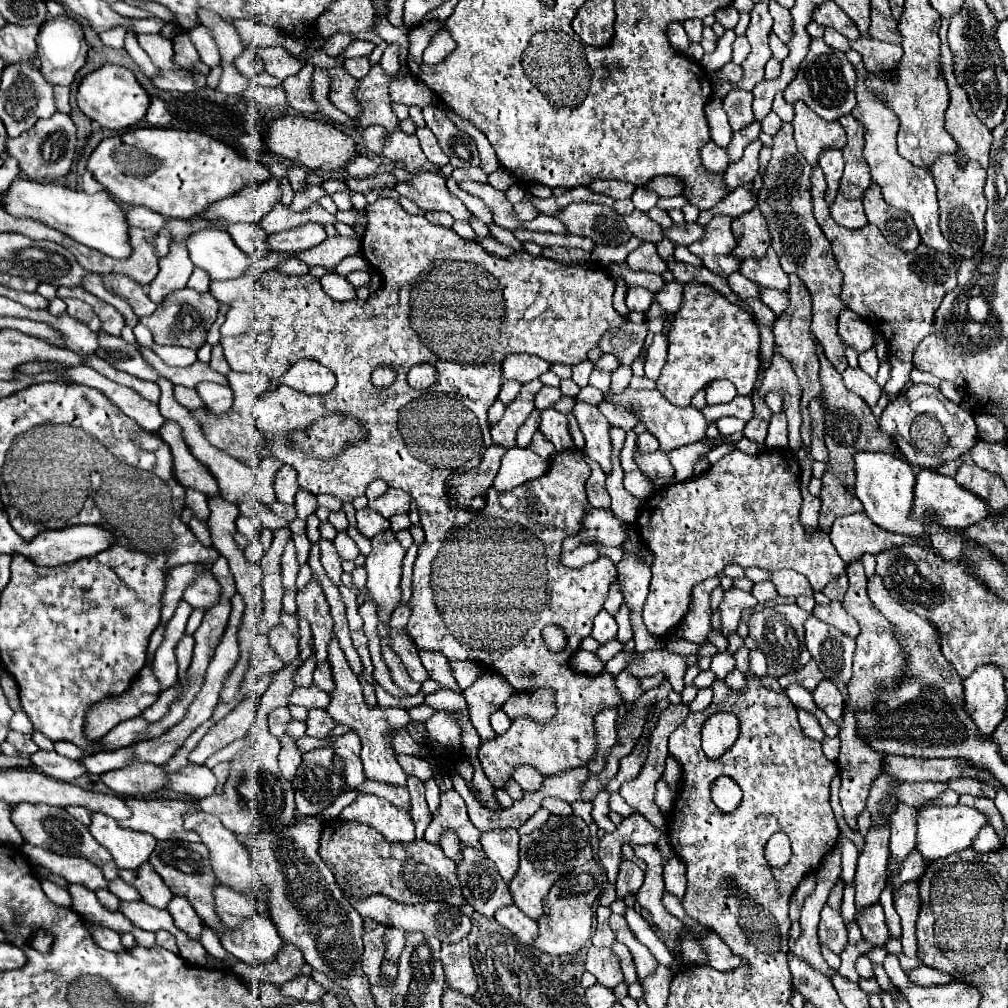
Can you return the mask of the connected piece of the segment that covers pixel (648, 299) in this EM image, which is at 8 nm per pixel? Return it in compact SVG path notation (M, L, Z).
M627 288L625 304L631 312L645 312L653 302L653 294L645 288Z

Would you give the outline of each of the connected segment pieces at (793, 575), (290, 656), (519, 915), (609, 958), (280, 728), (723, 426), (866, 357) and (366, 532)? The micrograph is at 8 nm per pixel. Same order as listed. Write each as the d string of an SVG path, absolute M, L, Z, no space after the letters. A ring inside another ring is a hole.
M777 570L771 574L771 582L781 596L813 596L813 590L805 576L795 570Z
M275 626L267 636L269 636L269 646L283 660L283 664L289 664L299 656L297 638L293 634L289 634L283 626Z
M515 904L497 910L495 920L497 920L501 926L505 926L507 930L511 930L511 932L513 932L521 942L525 942L525 944L533 944L535 938L537 938L537 934L539 934L537 922L531 920L529 916L525 916Z
M589 948L585 968L597 978L599 984L607 988L615 988L623 982L623 972L619 968L619 958L611 952L611 948Z
M277 708L269 714L269 732L277 738L285 736L285 726L289 724L291 720L291 714L289 714L289 708Z
M723 418L723 420L717 420L715 424L717 424L717 428L719 428L719 432L723 436L731 436L735 432L743 432L743 428L745 428L745 422L739 420L739 418Z
M873 348L867 350L867 352L863 352L863 354L859 354L859 368L861 368L863 372L867 372L871 378L875 378L877 368L879 368L879 360L877 360Z
M363 508L357 510L357 530L365 538L373 538L375 534L389 530L389 520L383 518L379 512L375 512L373 508Z

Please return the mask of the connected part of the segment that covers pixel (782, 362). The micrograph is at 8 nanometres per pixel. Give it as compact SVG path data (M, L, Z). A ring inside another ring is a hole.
M777 352L773 354L771 366L765 370L765 378L759 390L763 390L763 396L769 392L779 392L783 396L783 412L787 416L787 430L789 430L789 446L793 452L797 452L803 446L801 434L799 434L801 386L799 386L799 380L795 378L791 364Z

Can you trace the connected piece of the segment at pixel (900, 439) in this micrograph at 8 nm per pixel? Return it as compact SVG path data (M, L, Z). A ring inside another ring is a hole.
M915 384L907 392L891 400L885 412L881 414L879 426L887 436L895 440L901 456L915 468L937 470L945 462L955 460L961 454L969 452L977 442L977 426L975 426L973 414L971 412L967 414L967 410L963 410L959 404L953 404L951 400L947 400L939 392L939 388L933 388L927 384ZM923 396L933 396L939 400L939 414L925 414L925 412L917 414L915 410L911 410L911 404Z

